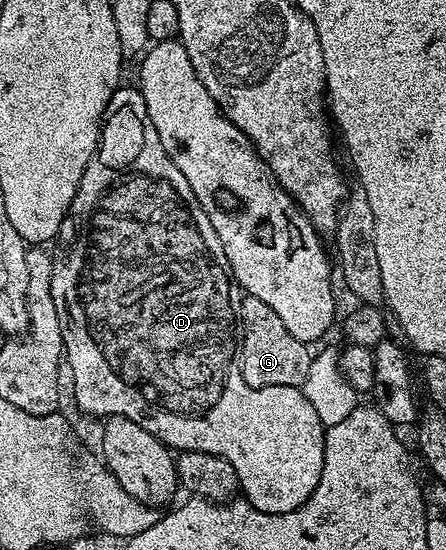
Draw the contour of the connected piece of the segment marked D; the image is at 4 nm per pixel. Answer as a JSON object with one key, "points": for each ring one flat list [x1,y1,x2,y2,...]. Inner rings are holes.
{"points":[[118,87,111,102,107,102,97,149,91,162,87,162,83,170,79,190,75,190,75,198,55,237,57,252,55,251,53,256,51,270,51,298,55,298,55,310,59,314,63,360,67,365,67,372,73,375,73,396,87,415,101,416,100,418,111,416,131,418,131,422,135,422,140,428,162,440,170,450,202,452,227,458,227,462,235,466,235,474,239,474,244,499,260,512,287,514,303,506,303,502,311,498,315,486,319,486,319,474,323,474,326,427,319,422,319,414,315,414,311,402,307,402,305,393,300,388,247,386,241,373,241,365,237,361,239,316,235,311,235,296,233,300,235,281,231,266,227,262,227,254,223,254,223,242,219,242,219,234,215,234,215,226,211,226,211,218,207,218,203,206,199,206,199,198,195,198,195,190,187,186,187,178,183,178,179,166,175,166,167,150,163,150,163,142,159,142,159,134,155,134,155,125,151,122,151,114,147,114,147,102,143,102,140,87,125,87]]}

